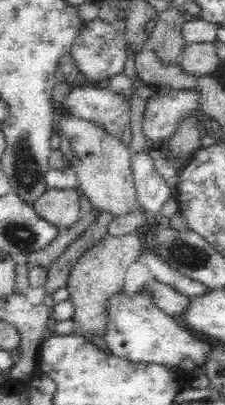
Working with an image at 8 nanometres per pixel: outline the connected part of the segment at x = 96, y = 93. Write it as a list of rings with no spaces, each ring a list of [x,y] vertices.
[[[96,84],[72,86],[61,109],[83,120],[97,123],[116,138],[127,137],[130,129],[130,100]]]

